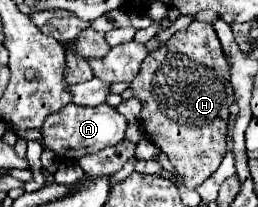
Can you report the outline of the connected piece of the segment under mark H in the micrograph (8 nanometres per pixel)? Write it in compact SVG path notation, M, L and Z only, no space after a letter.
M194 20L186 30L176 32L164 48L150 52L144 58L138 76L132 80L130 90L134 92L134 98L142 102L142 132L170 158L188 190L194 190L212 172L216 172L226 154L226 134L230 118L228 108L234 102L234 90L230 84L230 66L222 54L222 46L212 24Z

